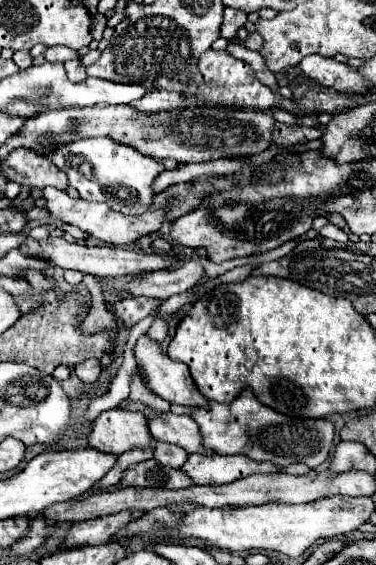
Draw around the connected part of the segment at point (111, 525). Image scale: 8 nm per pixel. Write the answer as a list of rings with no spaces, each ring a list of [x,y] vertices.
[[[122,510],[116,514],[108,514],[108,516],[100,516],[94,520],[84,520],[84,522],[74,522],[70,528],[68,538],[64,540],[62,548],[68,546],[86,546],[86,544],[104,544],[110,542],[112,536],[126,526],[128,522],[140,518],[146,510]]]

